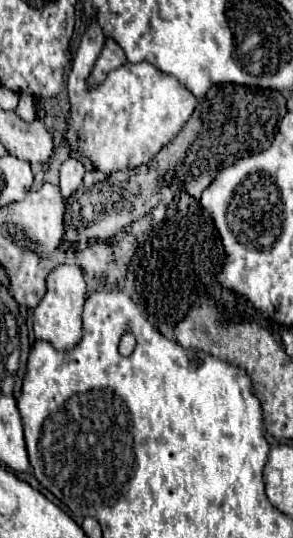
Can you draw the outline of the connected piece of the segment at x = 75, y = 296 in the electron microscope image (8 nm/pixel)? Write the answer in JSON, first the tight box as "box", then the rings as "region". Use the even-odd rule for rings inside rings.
{"box":[33,265,85,349],"region":[[[59,265],[55,271],[51,271],[47,279],[47,295],[41,299],[41,303],[35,309],[33,317],[33,329],[35,337],[49,341],[55,349],[73,349],[77,341],[81,341],[81,313],[85,303],[85,279],[77,265]],[[75,269],[75,275],[71,273]]]}

